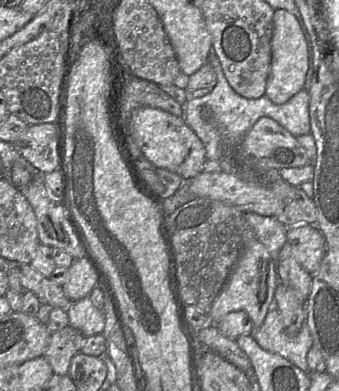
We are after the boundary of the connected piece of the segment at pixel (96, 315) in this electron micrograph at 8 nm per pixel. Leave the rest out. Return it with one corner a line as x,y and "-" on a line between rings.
89,296
71,302
67,314
69,325
85,337
102,334
105,327
103,311
94,306

